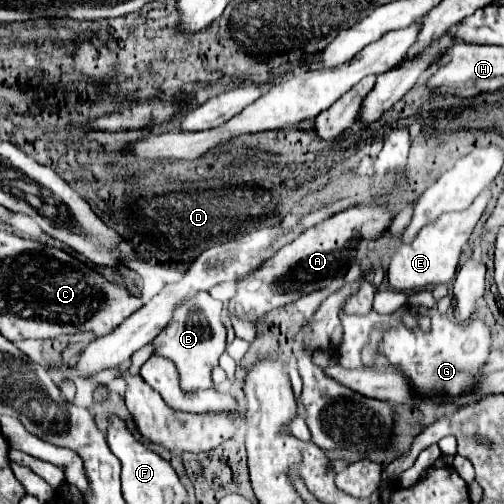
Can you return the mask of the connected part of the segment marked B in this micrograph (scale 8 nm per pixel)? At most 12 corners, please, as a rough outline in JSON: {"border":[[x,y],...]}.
{"border":[[200,292],[154,340],[186,394],[214,388],[222,302]]}

